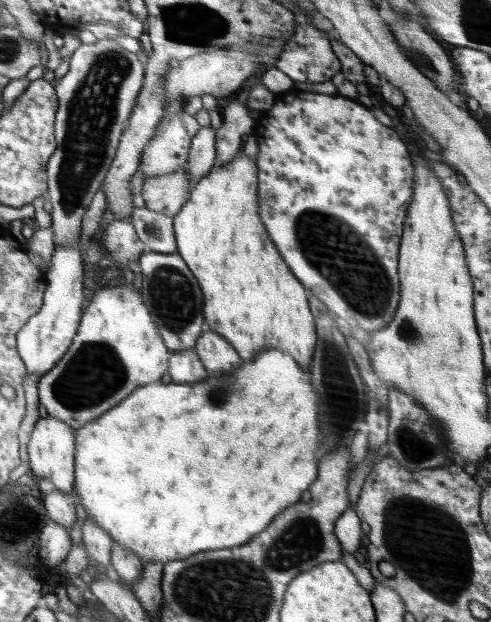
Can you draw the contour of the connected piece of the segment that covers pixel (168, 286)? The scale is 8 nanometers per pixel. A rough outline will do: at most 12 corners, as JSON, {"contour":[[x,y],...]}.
{"contour":[[145,251],[142,299],[166,347],[194,348],[204,297],[185,259]]}

